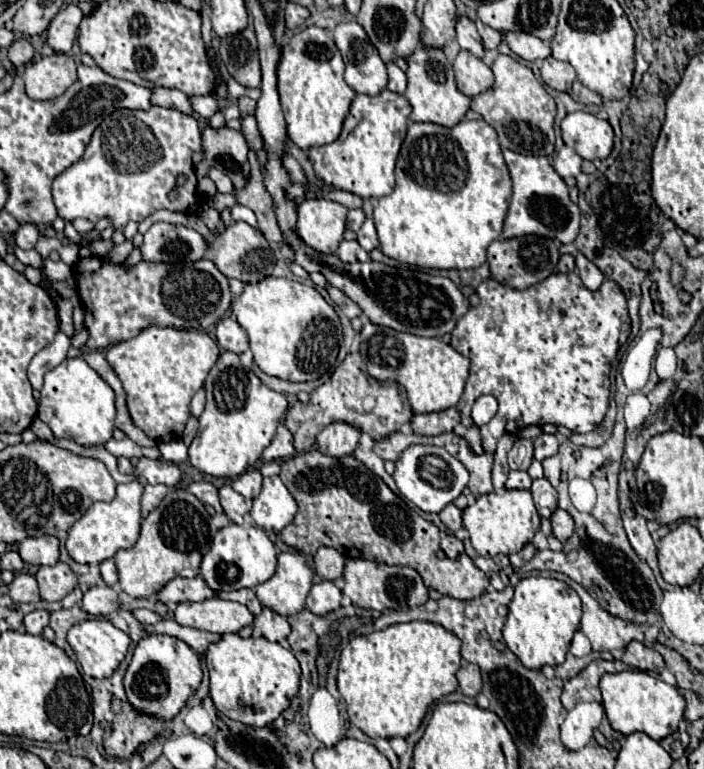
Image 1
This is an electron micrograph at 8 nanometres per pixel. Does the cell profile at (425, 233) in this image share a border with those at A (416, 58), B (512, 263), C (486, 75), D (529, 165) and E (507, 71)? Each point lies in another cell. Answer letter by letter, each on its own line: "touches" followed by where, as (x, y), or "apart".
A: touches (438, 123)
B: touches (488, 246)
C: apart
D: touches (511, 190)
E: touches (495, 130)

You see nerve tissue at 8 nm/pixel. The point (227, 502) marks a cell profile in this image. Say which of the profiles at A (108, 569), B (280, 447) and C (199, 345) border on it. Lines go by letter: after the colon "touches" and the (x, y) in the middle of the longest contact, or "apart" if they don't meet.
A: apart
B: apart
C: apart

